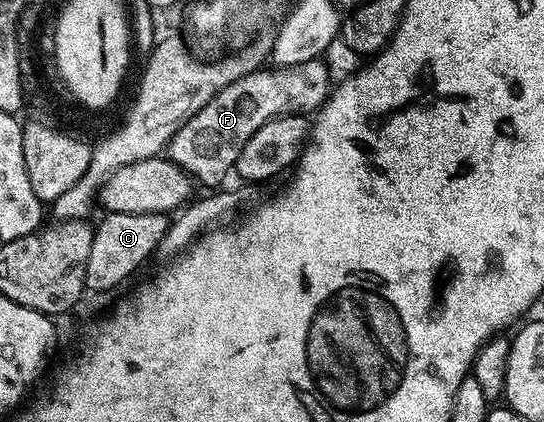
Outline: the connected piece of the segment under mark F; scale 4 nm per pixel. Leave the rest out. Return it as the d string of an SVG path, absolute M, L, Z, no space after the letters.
M322 58L302 65L258 68L236 78L236 82L228 82L228 86L208 102L208 106L188 118L188 122L184 122L170 140L168 158L201 187L203 184L206 190L217 189L225 185L222 183L226 175L234 172L234 164L240 158L240 150L244 150L244 142L248 142L264 122L277 116L317 113L331 91L330 71Z

